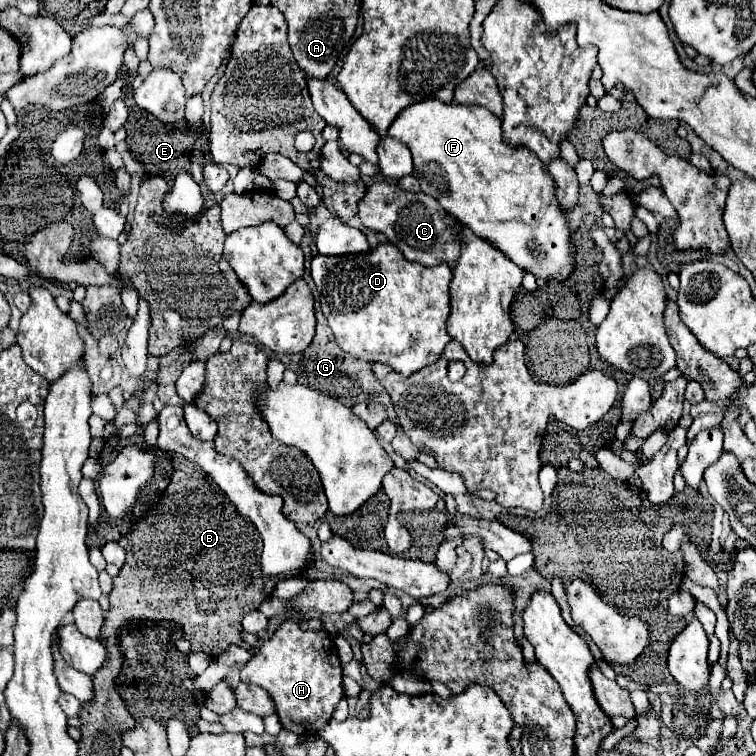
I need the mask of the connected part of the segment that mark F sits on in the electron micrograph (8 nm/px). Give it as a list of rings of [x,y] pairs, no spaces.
[[[428,99],[408,105],[396,121],[392,121],[388,135],[408,145],[414,157],[414,177],[420,181],[424,193],[438,199],[438,203],[468,225],[478,237],[484,237],[508,255],[516,265],[542,279],[566,279],[574,269],[574,247],[570,245],[568,219],[556,205],[552,195],[552,177],[542,169],[542,161],[528,149],[508,149],[502,143],[500,119],[478,105],[444,103]]]

